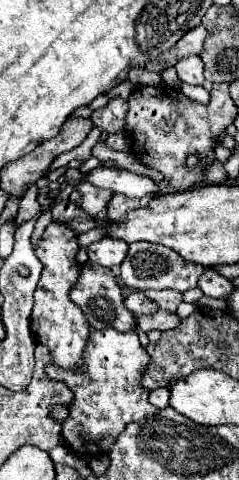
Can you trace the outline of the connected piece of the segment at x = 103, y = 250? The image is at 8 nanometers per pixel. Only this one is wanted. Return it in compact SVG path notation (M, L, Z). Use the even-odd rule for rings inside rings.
M101 238L89 246L89 262L101 264L105 268L111 268L115 264L121 264L127 256L127 244L125 240L117 238Z

